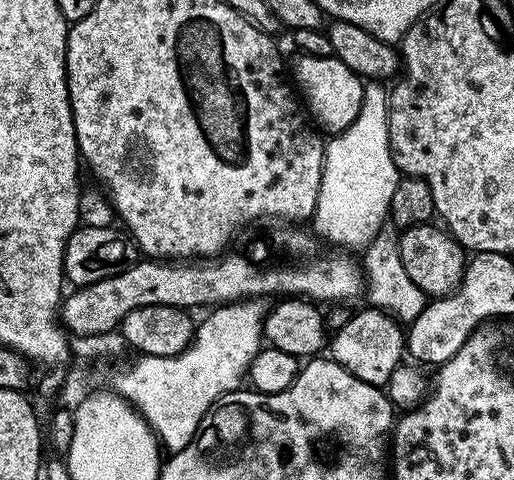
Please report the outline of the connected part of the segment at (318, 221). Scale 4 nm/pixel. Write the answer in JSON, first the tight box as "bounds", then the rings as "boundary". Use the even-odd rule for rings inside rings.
{"bounds":[310,87,402,249],"boundary":[[[365,87],[358,118],[354,118],[346,130],[335,133],[324,150],[324,169],[316,190],[316,209],[311,214],[310,225],[321,241],[329,240],[332,246],[348,249],[355,244],[367,245],[385,223],[394,190],[402,178],[388,145],[388,98],[385,89],[380,88],[383,87]]]}

